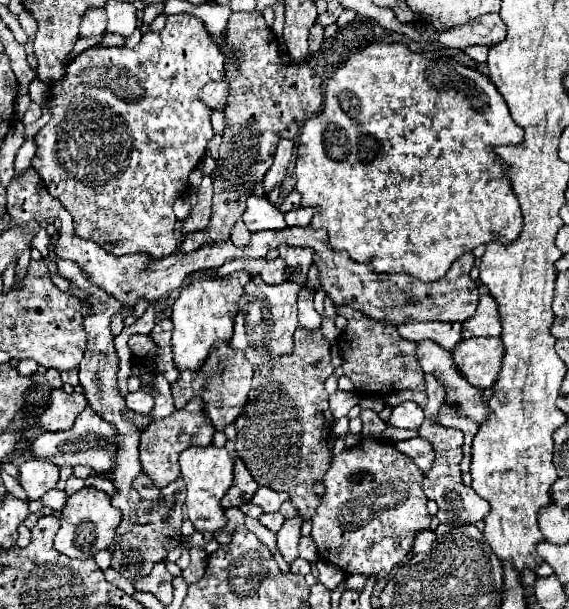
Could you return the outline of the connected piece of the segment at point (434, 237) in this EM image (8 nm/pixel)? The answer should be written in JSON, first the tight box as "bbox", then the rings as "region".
{"bbox":[297,19,523,283],"region":[[[355,19],[351,25],[345,29],[337,31],[335,37],[327,39],[319,53],[313,55],[313,59],[327,59],[327,61],[337,61],[343,59],[345,63],[333,73],[333,77],[327,83],[325,89],[325,103],[321,115],[309,119],[301,131],[299,137],[299,151],[297,151],[297,191],[301,193],[301,205],[303,207],[313,207],[317,209],[311,221],[313,229],[327,229],[329,233],[329,243],[335,251],[347,251],[353,261],[359,263],[371,263],[377,273],[407,273],[423,283],[433,283],[439,281],[451,267],[451,263],[461,257],[467,251],[473,251],[479,245],[487,245],[491,241],[499,243],[511,243],[519,237],[521,227],[523,227],[523,217],[519,209],[519,201],[515,193],[511,191],[511,181],[503,173],[503,163],[495,153],[495,147],[499,145],[517,145],[523,141],[523,129],[515,125],[515,121],[509,115],[507,103],[503,101],[503,95],[495,89],[489,77],[481,75],[479,71],[467,69],[459,65],[457,61],[449,57],[439,57],[433,53],[413,53],[401,43],[383,43],[385,41],[385,29],[379,27],[379,23],[371,19]]]}

